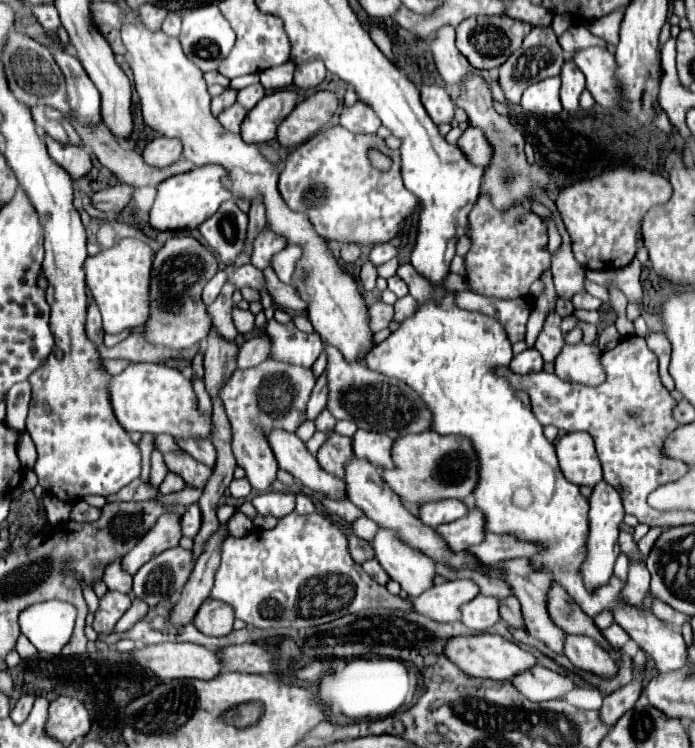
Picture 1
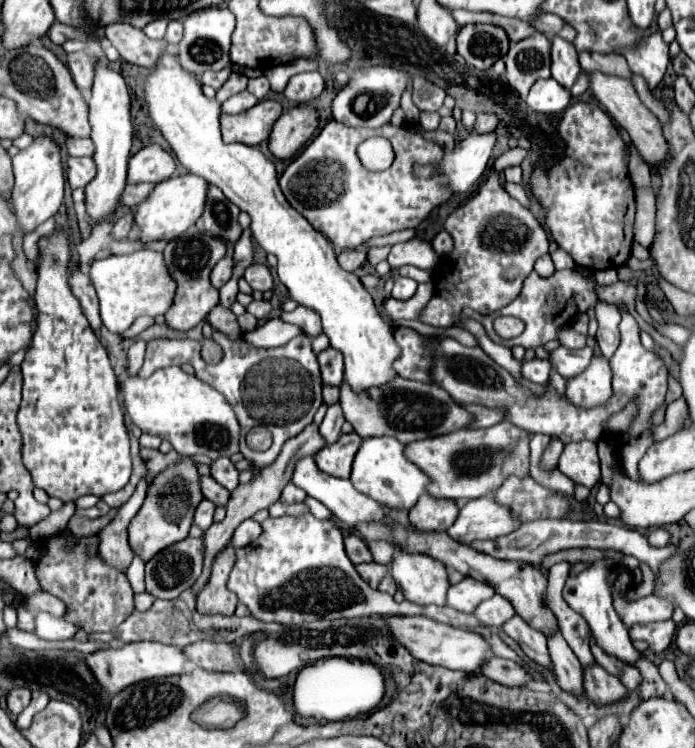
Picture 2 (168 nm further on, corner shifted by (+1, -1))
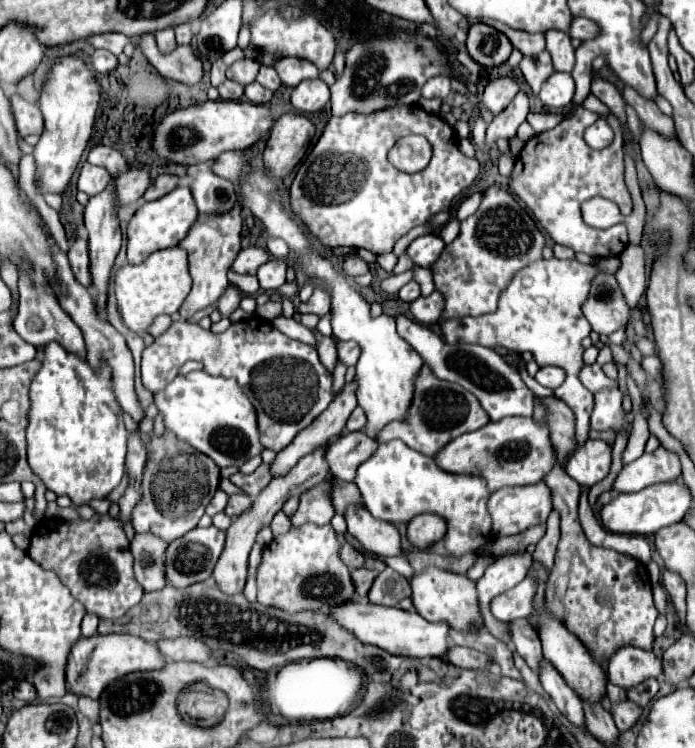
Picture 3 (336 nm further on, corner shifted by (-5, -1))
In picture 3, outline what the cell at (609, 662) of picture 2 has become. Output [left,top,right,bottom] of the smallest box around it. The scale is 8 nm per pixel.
[627,678,659,708]

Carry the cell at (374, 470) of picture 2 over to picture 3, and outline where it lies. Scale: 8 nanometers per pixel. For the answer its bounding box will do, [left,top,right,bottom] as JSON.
[355,440,493,558]

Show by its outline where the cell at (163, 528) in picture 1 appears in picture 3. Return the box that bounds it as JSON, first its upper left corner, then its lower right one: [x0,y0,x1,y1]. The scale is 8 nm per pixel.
[131,430,221,542]

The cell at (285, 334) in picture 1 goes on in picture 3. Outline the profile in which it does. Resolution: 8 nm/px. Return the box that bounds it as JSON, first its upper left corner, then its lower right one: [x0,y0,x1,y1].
[297,288,331,316]

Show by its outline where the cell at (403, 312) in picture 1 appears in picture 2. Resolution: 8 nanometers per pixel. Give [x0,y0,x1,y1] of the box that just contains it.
[419,174,549,328]

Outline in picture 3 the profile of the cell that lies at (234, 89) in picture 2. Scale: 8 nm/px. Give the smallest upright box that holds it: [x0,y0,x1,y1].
[227,58,261,86]

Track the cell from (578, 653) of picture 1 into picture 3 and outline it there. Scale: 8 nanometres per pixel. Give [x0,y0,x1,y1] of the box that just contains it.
[613,700,643,732]

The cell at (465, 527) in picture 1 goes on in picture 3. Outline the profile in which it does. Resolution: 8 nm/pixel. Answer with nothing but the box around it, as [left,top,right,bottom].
[489,480,551,536]

